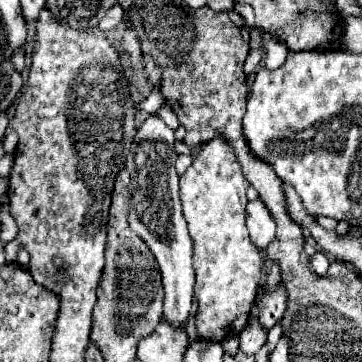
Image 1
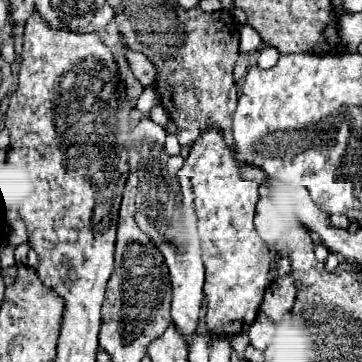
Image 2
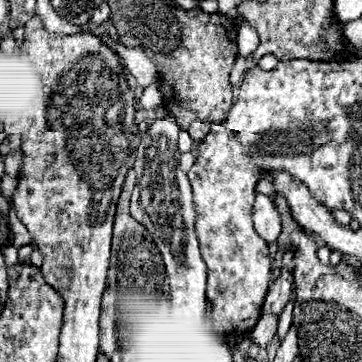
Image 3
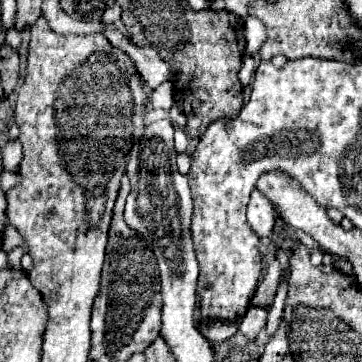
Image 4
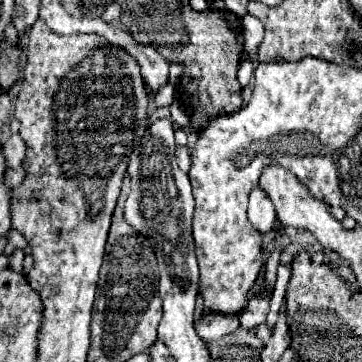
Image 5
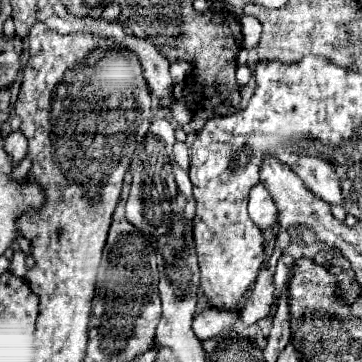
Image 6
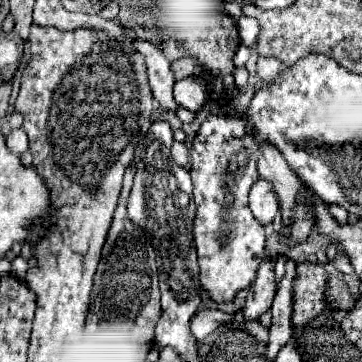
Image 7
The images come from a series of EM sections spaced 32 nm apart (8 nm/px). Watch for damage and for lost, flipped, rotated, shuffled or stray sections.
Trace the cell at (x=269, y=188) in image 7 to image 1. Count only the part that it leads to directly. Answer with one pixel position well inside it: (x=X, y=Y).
(x=261, y=226)

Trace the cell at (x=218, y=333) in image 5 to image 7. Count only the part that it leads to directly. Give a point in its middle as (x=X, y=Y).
(x=208, y=322)

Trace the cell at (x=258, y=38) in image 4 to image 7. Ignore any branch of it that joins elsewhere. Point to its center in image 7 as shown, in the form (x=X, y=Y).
(x=248, y=28)

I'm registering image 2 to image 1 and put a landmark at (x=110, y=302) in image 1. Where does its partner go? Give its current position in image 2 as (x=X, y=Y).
(x=119, y=302)

